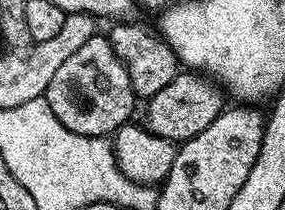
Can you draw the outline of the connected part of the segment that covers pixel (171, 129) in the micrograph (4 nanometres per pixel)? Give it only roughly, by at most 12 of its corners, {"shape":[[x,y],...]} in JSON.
{"shape":[[185,69],[144,104],[152,134],[180,145],[226,110],[214,80]]}

